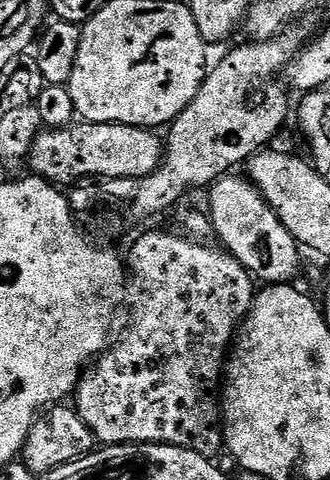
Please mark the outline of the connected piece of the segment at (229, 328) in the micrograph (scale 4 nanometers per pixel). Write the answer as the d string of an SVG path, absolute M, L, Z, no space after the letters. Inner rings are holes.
M147 232L132 246L131 253L125 256L126 267L129 269L130 275L132 272L136 276L135 284L139 287L139 301L135 304L135 321L128 326L127 333L116 344L114 341L107 351L102 353L80 376L79 386L73 393L73 407L79 413L80 420L87 425L87 429L95 435L95 439L100 445L172 444L173 446L188 448L208 458L215 458L218 457L218 452L222 453L225 448L221 427L220 392L225 361L237 335L237 329L247 317L251 303L255 300L257 284L252 276L243 269L241 262L237 262L237 258L233 258L230 252L222 247L195 243L188 239L186 235L178 235L174 236L171 232Z

